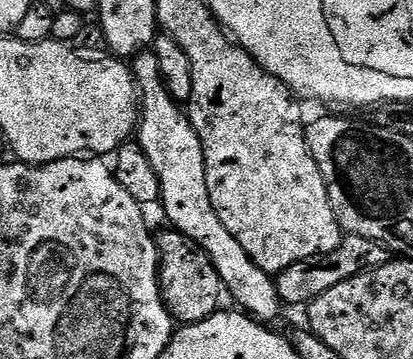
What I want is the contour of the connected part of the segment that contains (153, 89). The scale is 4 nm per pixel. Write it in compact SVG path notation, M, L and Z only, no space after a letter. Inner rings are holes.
M152 49L142 50L141 53L133 57L131 69L139 91L139 121L135 131L135 140L141 145L143 152L147 152L147 160L151 160L151 168L155 168L155 176L159 176L161 181L159 206L160 209L165 209L165 214L169 217L168 225L183 236L195 240L195 244L199 244L199 248L203 248L203 252L207 252L211 264L219 272L221 285L227 291L228 297L230 294L238 302L234 303L244 313L248 314L250 318L256 318L262 324L273 324L273 321L280 316L281 310L283 311L281 297L277 295L276 281L270 274L263 272L263 268L256 266L251 260L251 256L247 256L247 252L243 252L243 244L239 244L239 240L235 240L235 236L231 236L231 232L227 232L227 228L223 228L223 220L219 220L215 208L211 208L211 196L207 192L203 144L191 124L188 113L170 96L167 88L161 82L159 60L153 54Z

